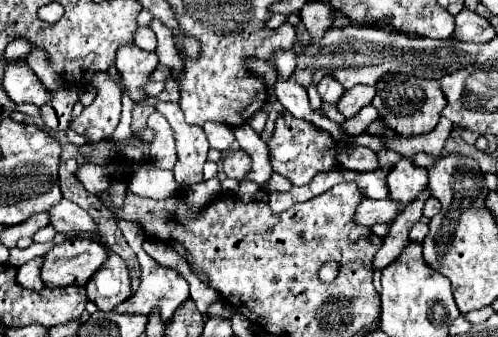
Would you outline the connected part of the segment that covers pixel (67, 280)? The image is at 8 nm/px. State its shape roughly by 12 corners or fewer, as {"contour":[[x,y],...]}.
{"contour":[[67,239],[45,255],[47,287],[83,287],[107,257],[97,239]]}

